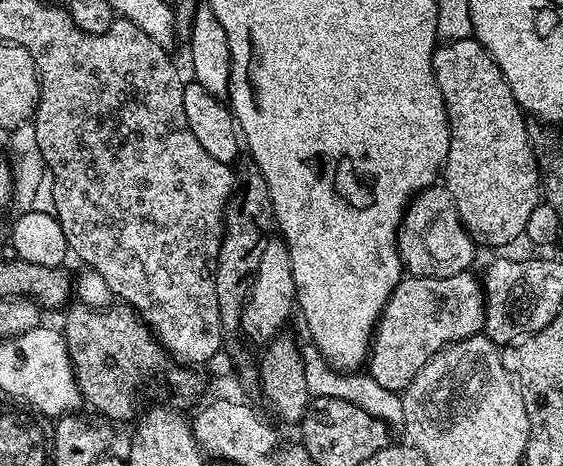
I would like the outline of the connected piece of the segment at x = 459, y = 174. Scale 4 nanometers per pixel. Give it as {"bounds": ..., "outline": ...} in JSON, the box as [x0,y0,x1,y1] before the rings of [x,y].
{"bounds":[432,41,541,246],"outline":[[[449,41],[432,54],[432,66],[444,104],[448,106],[450,147],[444,160],[442,181],[458,207],[462,223],[477,246],[508,245],[524,237],[524,228],[534,207],[541,204],[540,169],[528,138],[526,114],[508,86],[498,63],[480,46],[479,41]]]}

